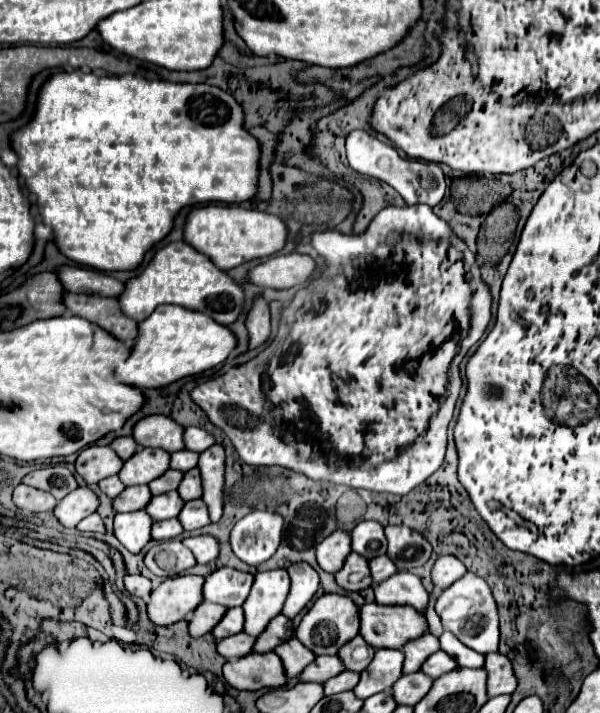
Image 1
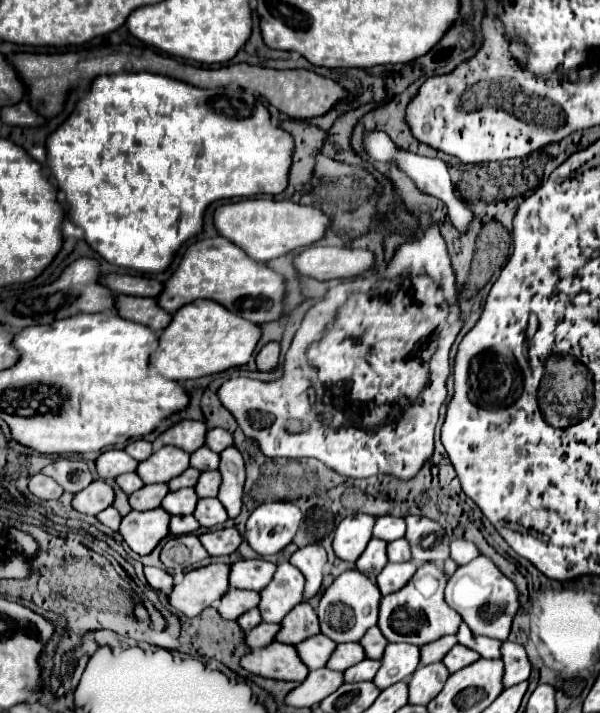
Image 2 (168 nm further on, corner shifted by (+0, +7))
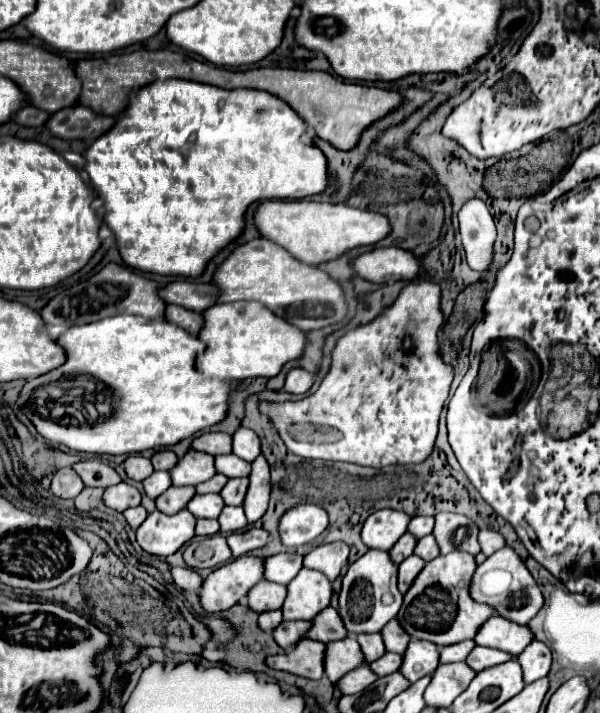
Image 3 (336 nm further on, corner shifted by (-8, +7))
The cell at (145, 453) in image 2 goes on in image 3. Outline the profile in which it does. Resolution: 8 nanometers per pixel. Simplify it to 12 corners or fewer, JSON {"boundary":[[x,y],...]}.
{"boundary":[[170,449],[152,455],[154,469],[168,471],[178,457]]}

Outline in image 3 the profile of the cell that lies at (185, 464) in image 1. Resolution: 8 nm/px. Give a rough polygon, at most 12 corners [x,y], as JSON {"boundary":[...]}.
{"boundary":[[216,455],[214,467],[226,477],[248,477],[250,463]]}

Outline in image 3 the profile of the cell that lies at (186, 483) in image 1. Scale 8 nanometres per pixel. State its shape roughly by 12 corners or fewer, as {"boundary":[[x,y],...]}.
{"boundary":[[248,477],[228,479],[220,497],[226,505],[242,505]]}

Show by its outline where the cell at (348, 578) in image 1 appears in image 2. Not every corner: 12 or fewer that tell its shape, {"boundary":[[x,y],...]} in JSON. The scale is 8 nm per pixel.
{"boundary":[[372,539],[356,561],[358,571],[378,575],[388,563],[386,541]]}

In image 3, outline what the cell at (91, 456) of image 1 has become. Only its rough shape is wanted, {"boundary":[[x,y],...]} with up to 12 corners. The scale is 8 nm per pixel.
{"boundary":[[128,455],[128,479],[142,481],[154,471],[144,455]]}

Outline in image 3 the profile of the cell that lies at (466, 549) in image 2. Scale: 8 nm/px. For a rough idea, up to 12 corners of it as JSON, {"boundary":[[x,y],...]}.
{"boundary":[[478,533],[480,549],[486,557],[504,547],[500,533]]}

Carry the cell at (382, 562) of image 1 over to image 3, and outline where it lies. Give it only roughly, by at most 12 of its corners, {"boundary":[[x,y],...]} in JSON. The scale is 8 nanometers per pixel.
{"boundary":[[434,537],[418,539],[414,555],[424,561],[438,555]]}

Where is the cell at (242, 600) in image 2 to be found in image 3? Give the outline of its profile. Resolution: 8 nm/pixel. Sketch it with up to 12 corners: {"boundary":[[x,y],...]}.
{"boundary":[[260,581],[248,593],[256,613],[280,609],[284,585]]}

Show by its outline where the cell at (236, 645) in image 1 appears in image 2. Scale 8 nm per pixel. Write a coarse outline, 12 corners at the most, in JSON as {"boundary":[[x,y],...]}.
{"boundary":[[262,623],[246,633],[252,649],[274,641],[280,623]]}

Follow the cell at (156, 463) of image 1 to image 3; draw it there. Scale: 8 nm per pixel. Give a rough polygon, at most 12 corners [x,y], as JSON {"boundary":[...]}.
{"boundary":[[188,449],[170,469],[172,485],[198,485],[214,473],[212,455]]}

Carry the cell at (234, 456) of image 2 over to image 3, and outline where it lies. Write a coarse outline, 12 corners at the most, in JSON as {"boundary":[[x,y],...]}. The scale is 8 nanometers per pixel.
{"boundary":[[256,457],[244,497],[248,523],[268,509],[270,467]]}

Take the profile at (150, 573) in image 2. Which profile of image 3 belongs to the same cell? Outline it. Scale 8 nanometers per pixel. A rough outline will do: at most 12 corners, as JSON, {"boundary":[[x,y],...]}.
{"boundary":[[172,567],[176,587],[198,593],[202,579],[190,567]]}

